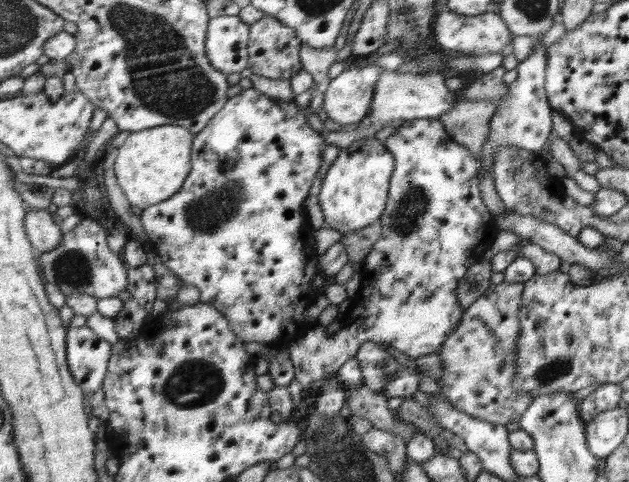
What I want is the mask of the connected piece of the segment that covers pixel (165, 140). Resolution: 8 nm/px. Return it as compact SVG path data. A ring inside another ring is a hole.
M168 124L131 132L115 160L115 176L126 200L141 209L163 203L178 192L191 172L193 133L183 126Z

